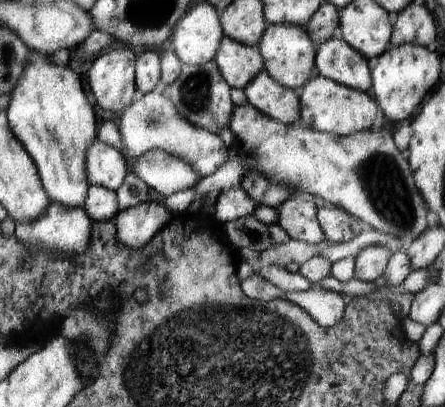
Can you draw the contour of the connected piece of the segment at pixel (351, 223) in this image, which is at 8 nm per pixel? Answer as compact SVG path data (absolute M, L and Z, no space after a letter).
M320 204L317 220L324 232L325 241L332 244L346 244L362 232L362 221L338 207Z

